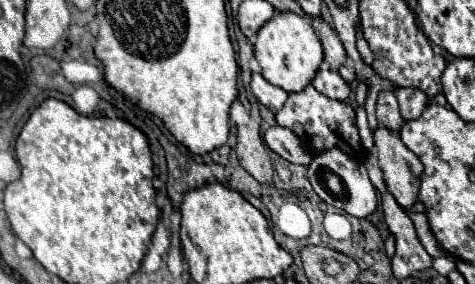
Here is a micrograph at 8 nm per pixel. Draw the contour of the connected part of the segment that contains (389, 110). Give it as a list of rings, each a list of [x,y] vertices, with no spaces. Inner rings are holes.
[[[392,91],[380,93],[376,115],[378,115],[380,127],[386,127],[386,129],[390,129],[394,133],[398,133],[400,127],[406,123],[398,113],[398,101],[396,101],[396,95]]]

